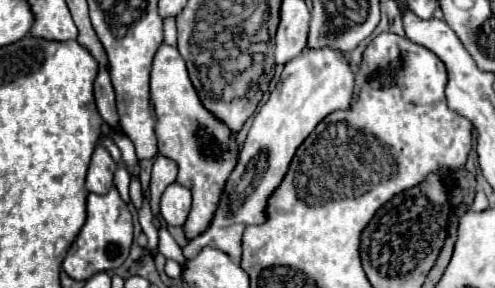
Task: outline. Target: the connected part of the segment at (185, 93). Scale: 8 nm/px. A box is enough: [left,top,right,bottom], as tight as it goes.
[151,43,239,239]

